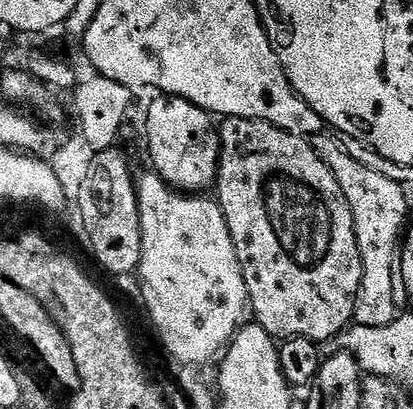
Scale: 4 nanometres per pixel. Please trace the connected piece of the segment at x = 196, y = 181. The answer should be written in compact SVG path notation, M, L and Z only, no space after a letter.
M155 96L147 110L147 150L151 153L154 173L158 174L168 186L180 192L203 192L206 186L214 187L219 173L221 134L214 126L212 115L194 106L184 98L174 98L167 102L162 96Z

